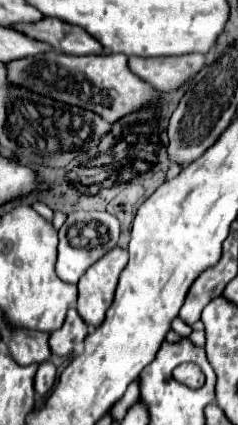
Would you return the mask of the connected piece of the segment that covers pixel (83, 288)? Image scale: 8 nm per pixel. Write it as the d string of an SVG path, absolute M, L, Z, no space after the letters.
M113 247L105 253L85 275L79 279L79 301L77 311L87 325L101 325L107 309L115 299L115 289L119 273L129 261L129 251L123 247Z

